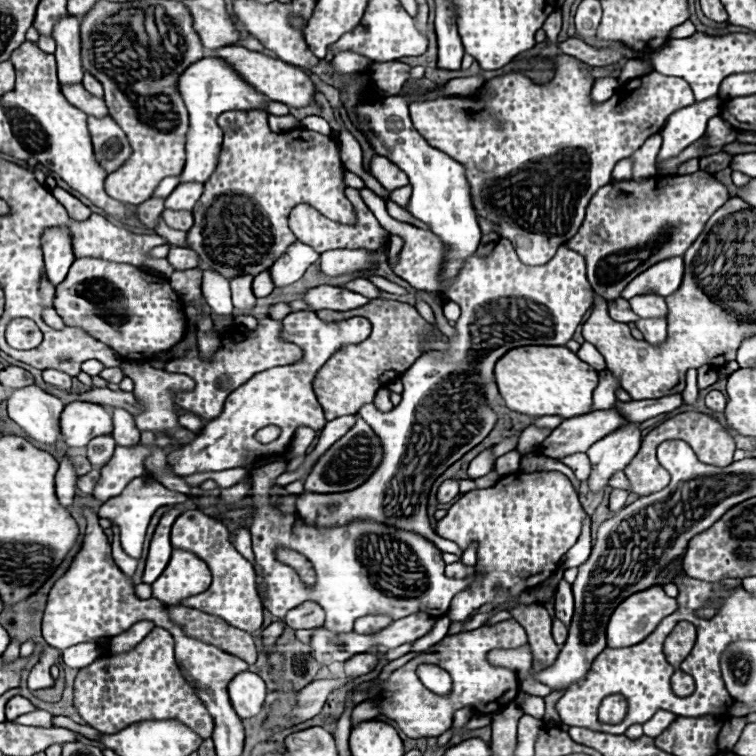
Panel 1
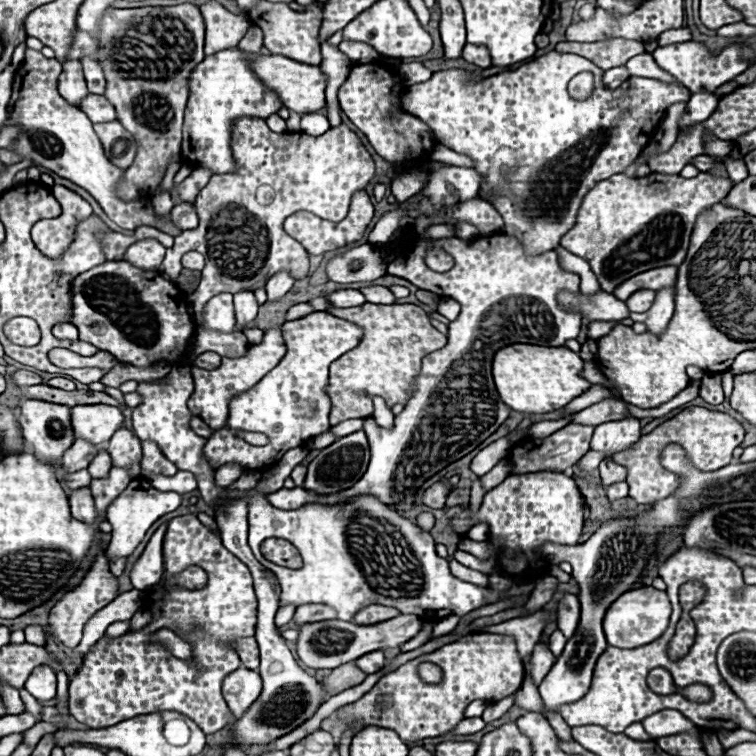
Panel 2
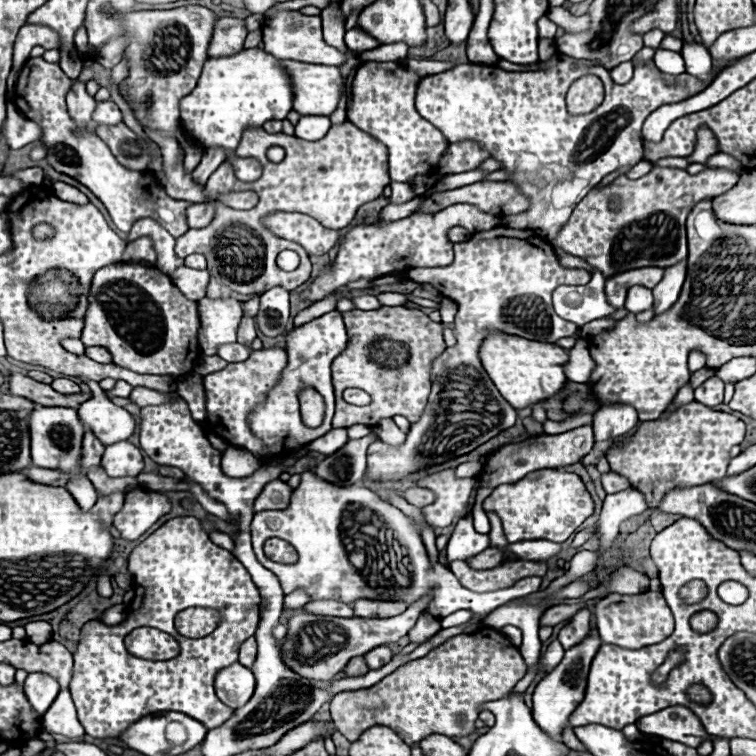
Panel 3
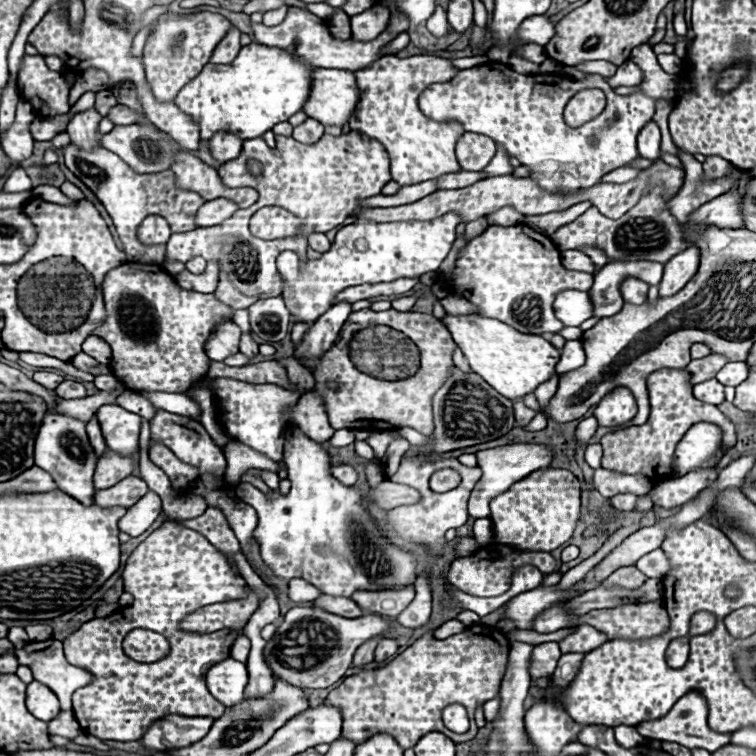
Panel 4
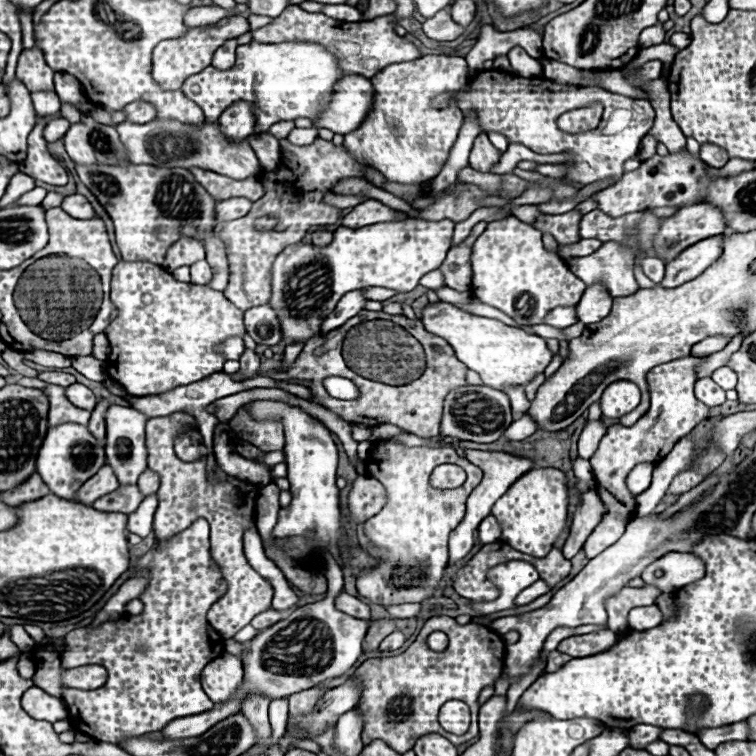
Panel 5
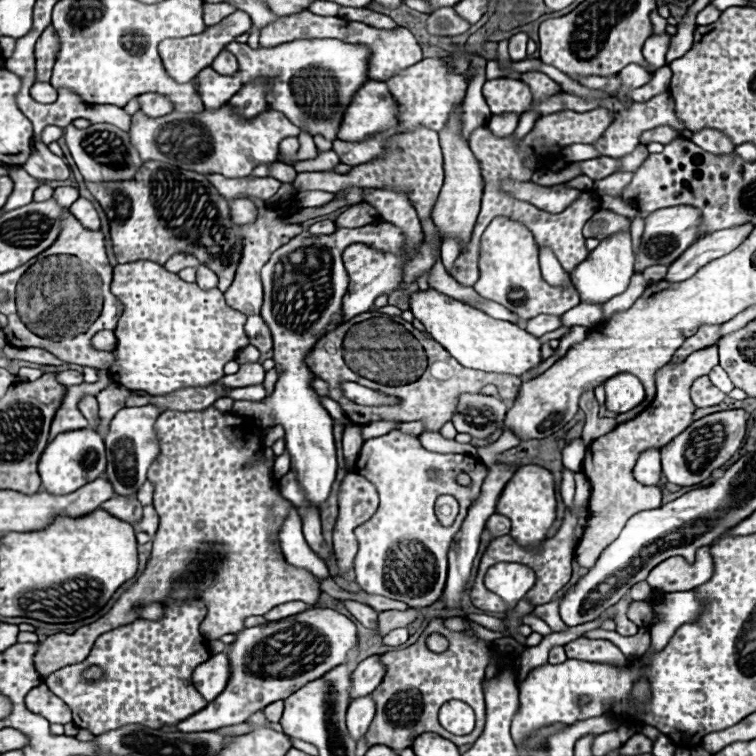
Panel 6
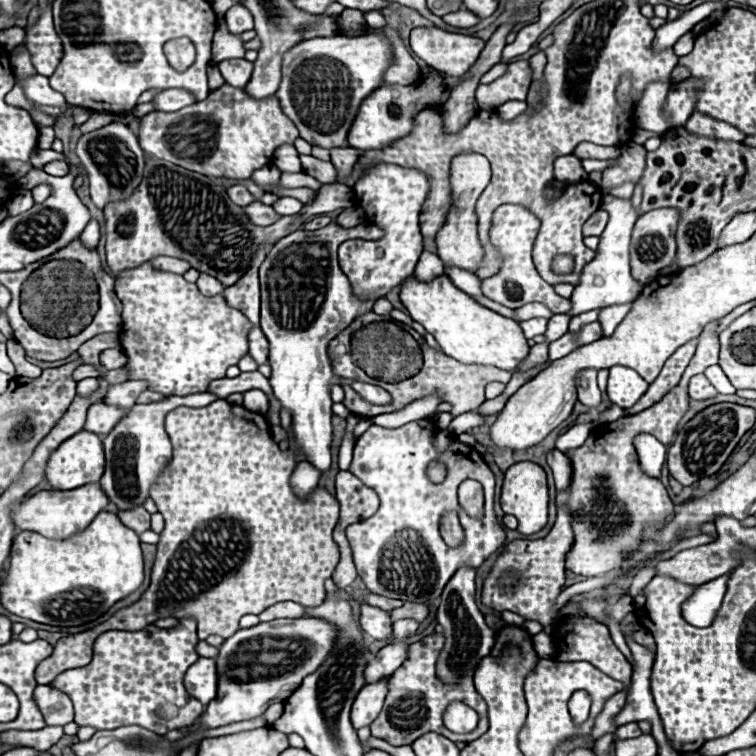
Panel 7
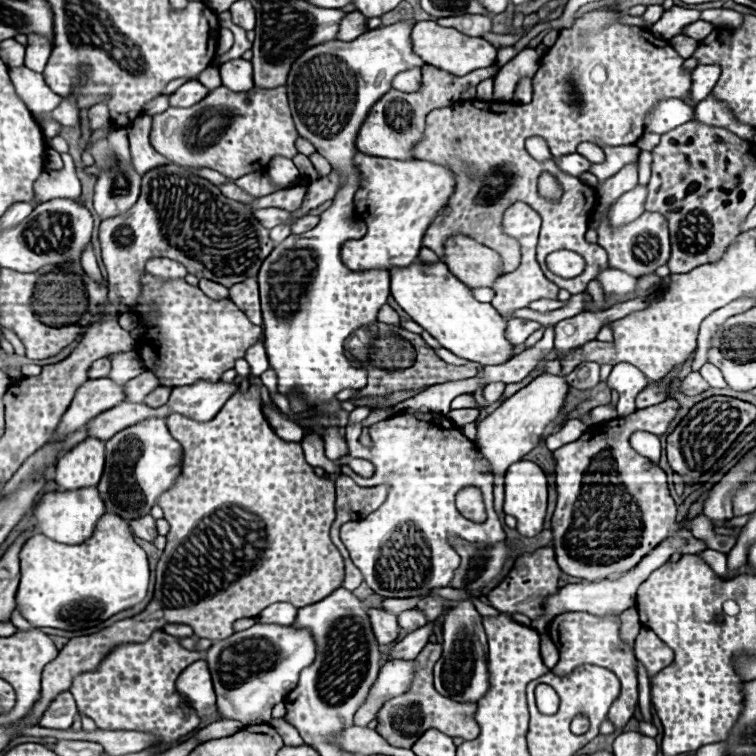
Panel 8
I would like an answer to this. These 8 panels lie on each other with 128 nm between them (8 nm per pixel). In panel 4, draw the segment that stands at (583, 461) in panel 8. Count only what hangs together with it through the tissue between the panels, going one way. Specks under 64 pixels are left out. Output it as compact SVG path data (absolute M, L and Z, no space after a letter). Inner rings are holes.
M662 368L662 370L652 372L648 376L648 392L650 392L650 418L646 424L628 426L628 428L614 430L614 432L608 432L602 436L602 440L600 440L600 444L604 448L602 468L618 472L618 474L642 472L654 484L658 484L670 474L676 444L682 440L682 436L688 432L688 428L696 422L718 424L724 430L724 444L726 446L736 444L734 424L726 416L722 416L722 412L718 408L714 408L710 404L702 404L700 400L694 400L690 374L686 368L682 368L682 370Z

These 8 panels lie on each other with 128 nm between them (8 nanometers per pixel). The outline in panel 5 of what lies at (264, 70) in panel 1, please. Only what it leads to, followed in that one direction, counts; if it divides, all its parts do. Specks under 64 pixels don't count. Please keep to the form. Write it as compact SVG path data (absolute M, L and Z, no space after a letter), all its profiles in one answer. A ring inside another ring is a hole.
M344 76L334 86L332 104L318 118L318 128L328 128L334 134L350 134L362 126L374 102L374 86L364 76Z

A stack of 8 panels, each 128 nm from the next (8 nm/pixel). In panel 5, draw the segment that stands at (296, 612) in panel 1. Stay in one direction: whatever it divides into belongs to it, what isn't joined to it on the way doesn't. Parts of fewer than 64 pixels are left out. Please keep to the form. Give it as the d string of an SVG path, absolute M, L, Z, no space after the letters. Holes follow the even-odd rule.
M340 594L340 596L336 596L336 608L338 608L340 612L346 612L346 614L352 616L352 618L370 620L370 606L364 604L362 600L350 596L350 594Z

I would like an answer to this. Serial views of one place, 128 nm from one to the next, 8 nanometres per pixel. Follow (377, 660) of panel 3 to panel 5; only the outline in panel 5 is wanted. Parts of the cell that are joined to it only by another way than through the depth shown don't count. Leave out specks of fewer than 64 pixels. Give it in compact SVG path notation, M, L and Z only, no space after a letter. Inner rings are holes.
M392 632L390 636L386 636L386 640L382 640L380 650L398 650L404 642L406 642L406 636L402 632Z

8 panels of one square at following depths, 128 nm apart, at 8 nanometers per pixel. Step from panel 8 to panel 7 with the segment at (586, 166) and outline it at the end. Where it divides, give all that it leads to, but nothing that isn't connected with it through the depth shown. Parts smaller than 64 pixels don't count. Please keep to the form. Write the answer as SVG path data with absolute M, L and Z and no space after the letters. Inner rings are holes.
M560 156L554 160L554 176L560 182L572 184L572 182L582 182L588 178L588 174L582 168L582 160L576 156Z

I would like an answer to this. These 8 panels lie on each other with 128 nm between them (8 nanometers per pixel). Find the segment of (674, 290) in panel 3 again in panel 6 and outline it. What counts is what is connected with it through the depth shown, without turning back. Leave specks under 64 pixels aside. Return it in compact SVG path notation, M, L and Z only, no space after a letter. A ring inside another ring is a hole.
M742 224L738 228L726 228L722 232L714 232L700 238L678 260L674 260L674 264L670 264L666 280L680 282L690 278L704 264L738 248L738 244L742 244L752 230L754 230L754 224Z

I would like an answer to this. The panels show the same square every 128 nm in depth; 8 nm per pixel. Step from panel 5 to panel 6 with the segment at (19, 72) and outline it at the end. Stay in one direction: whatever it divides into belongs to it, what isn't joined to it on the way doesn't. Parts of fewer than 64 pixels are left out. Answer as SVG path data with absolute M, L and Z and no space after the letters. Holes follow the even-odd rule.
M48 26L42 36L36 42L34 56L36 56L36 80L38 82L50 82L52 66L56 62L60 50L60 38L52 26Z

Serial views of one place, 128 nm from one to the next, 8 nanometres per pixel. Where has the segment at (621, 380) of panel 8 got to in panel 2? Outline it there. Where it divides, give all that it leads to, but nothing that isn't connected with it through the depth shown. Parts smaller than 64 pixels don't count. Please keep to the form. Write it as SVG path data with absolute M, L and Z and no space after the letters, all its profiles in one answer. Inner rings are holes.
M622 418L606 424L598 424L592 436L592 450L606 452L608 458L616 452L622 452L640 440L640 420Z

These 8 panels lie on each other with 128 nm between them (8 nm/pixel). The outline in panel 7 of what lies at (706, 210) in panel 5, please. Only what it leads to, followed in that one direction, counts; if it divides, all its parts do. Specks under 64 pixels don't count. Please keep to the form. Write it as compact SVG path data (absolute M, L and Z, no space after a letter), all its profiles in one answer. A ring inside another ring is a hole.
M660 208L660 210L652 210L642 214L632 230L632 240L630 240L630 270L632 276L640 282L652 282L660 268L670 266L674 260L674 232L678 226L678 210L676 208Z

